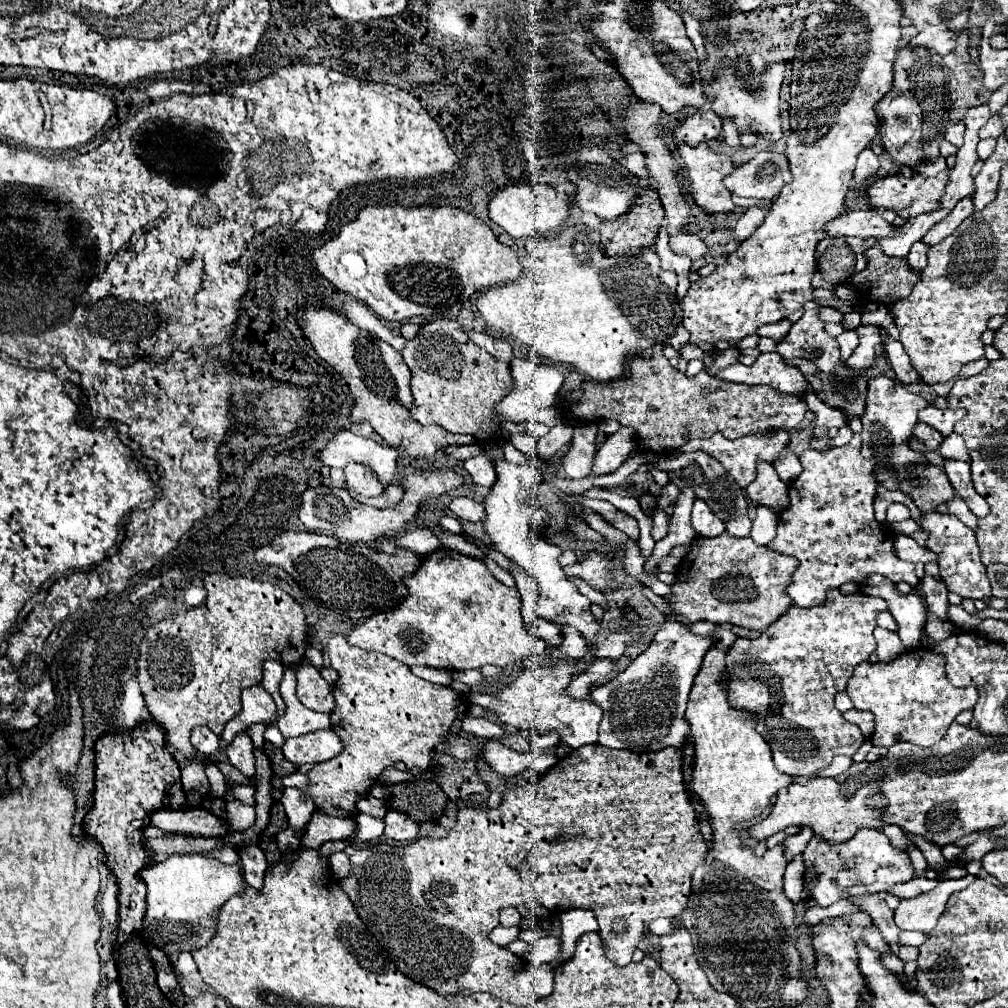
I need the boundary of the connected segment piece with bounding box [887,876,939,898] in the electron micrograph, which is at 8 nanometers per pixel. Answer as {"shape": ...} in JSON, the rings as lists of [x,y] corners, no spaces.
{"shape":[[[921,876],[921,878],[913,878],[913,880],[905,882],[905,884],[895,884],[895,886],[887,888],[887,894],[893,894],[897,898],[915,898],[915,896],[935,888],[937,884],[939,884],[937,880],[927,880],[927,878]]]}

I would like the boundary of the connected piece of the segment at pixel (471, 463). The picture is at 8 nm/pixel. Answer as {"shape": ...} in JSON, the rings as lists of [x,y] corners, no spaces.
{"shape":[[[481,444],[483,451],[479,454],[479,456],[477,456],[477,458],[471,458],[471,460],[465,460],[465,462],[463,462],[465,470],[467,470],[467,472],[473,476],[473,482],[475,482],[477,485],[492,487],[495,483],[496,472],[494,465],[488,457],[488,451],[485,451],[494,447],[494,444]]]}

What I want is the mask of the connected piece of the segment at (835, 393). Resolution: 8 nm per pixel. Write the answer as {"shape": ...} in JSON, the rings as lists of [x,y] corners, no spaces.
{"shape":[[[815,370],[819,380],[823,380],[823,390],[817,396],[831,408],[841,410],[847,418],[861,418],[865,414],[865,398],[867,398],[867,378],[863,374],[841,378],[835,372],[825,374]]]}

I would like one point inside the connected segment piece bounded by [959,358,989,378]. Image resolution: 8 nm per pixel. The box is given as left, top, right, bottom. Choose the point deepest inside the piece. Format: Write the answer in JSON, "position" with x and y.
{"position":[972,368]}

